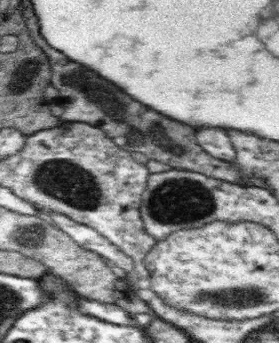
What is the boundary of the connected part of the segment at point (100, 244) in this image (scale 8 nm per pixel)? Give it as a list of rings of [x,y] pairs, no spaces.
[[[51,214],[53,218],[53,224],[55,228],[63,230],[65,234],[69,234],[79,246],[91,250],[91,252],[97,252],[99,256],[103,256],[105,260],[113,262],[115,266],[123,268],[125,272],[133,272],[135,270],[135,260],[129,258],[125,252],[121,252],[115,244],[111,244],[105,236],[101,236],[101,232],[97,232],[95,228],[91,226],[85,226],[85,224],[79,224],[75,220],[71,220],[69,216],[61,216],[61,214]]]

